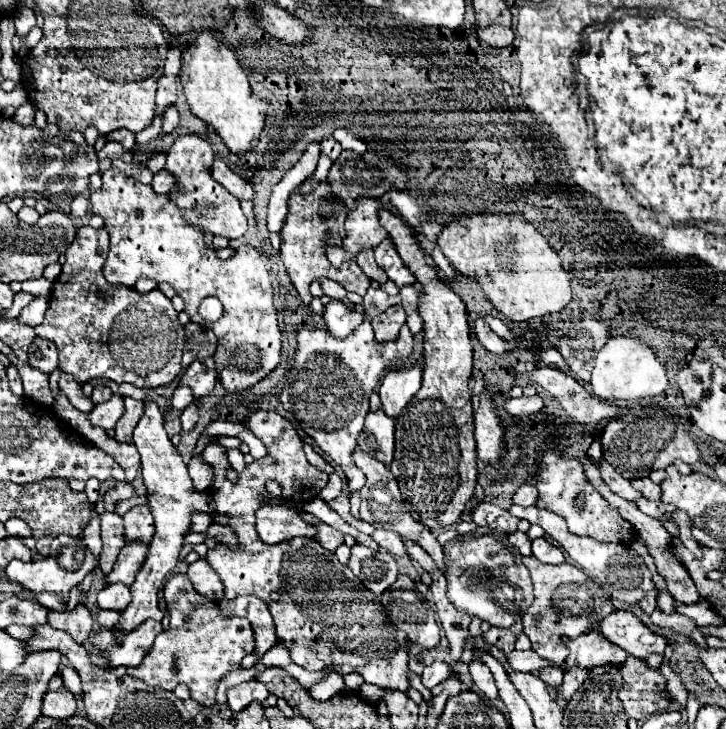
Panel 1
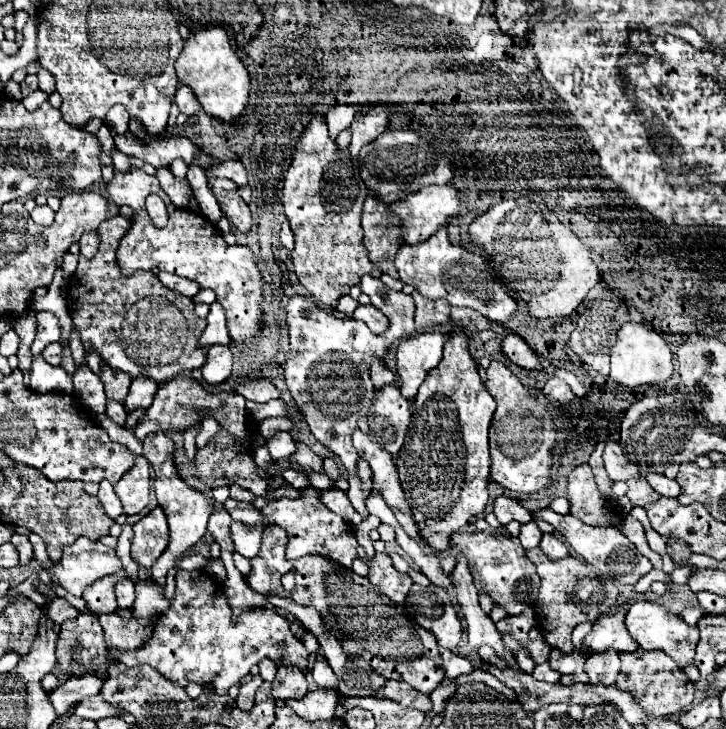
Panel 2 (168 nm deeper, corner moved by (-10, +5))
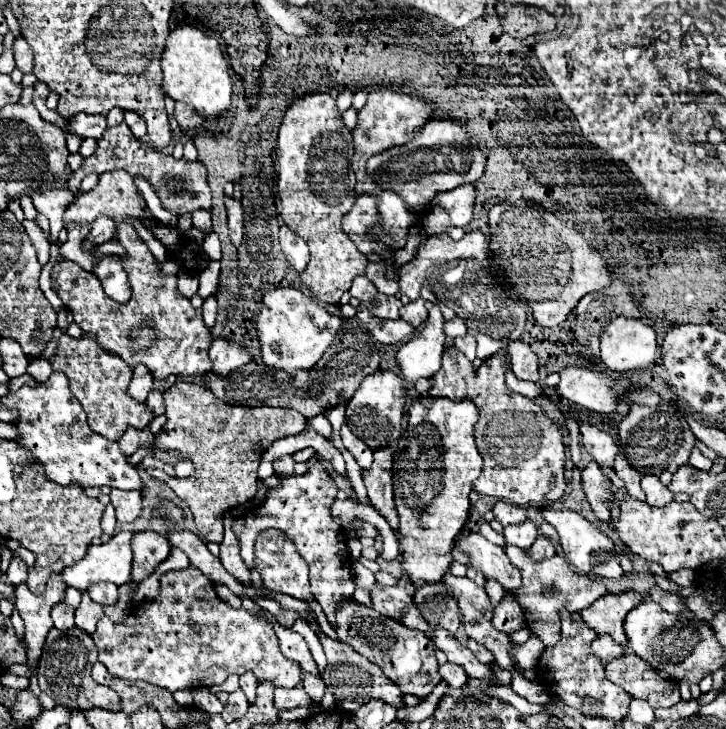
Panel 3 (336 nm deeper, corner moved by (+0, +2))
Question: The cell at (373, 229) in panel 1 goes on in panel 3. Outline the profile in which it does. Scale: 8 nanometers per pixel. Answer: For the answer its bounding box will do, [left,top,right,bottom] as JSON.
[438,183,476,227]

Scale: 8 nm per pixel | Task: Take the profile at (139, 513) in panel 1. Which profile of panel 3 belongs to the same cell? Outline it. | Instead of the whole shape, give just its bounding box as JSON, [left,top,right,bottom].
[132,531,170,583]

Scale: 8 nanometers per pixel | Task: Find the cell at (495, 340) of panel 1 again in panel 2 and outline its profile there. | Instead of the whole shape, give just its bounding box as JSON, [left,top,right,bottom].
[502,334,538,370]

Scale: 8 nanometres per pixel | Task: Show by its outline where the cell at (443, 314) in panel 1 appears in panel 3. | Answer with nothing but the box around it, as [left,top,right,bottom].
[392,397,482,587]

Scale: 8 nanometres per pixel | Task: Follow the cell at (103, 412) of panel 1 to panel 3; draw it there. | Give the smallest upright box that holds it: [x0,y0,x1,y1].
[128,365,152,401]

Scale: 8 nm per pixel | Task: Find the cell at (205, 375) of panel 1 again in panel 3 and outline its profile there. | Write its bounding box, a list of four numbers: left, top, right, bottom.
[210,339,252,377]

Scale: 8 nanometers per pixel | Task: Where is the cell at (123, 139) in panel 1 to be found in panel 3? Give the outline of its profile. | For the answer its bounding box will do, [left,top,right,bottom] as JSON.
[124,111,146,139]

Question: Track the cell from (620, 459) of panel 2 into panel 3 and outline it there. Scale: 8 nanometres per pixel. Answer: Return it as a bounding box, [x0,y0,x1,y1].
[580,423,618,467]

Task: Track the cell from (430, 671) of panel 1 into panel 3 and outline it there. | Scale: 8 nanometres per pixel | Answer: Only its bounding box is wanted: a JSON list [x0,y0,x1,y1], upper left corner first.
[440,663,468,687]

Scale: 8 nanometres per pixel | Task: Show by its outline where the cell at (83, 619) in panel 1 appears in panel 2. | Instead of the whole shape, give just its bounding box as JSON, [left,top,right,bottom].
[58,614,106,678]

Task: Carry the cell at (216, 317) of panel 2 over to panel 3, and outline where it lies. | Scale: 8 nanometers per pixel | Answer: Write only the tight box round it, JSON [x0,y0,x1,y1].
[202,297,216,329]

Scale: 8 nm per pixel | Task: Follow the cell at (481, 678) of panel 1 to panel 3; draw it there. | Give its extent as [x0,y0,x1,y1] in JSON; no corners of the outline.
[468,639,494,663]

